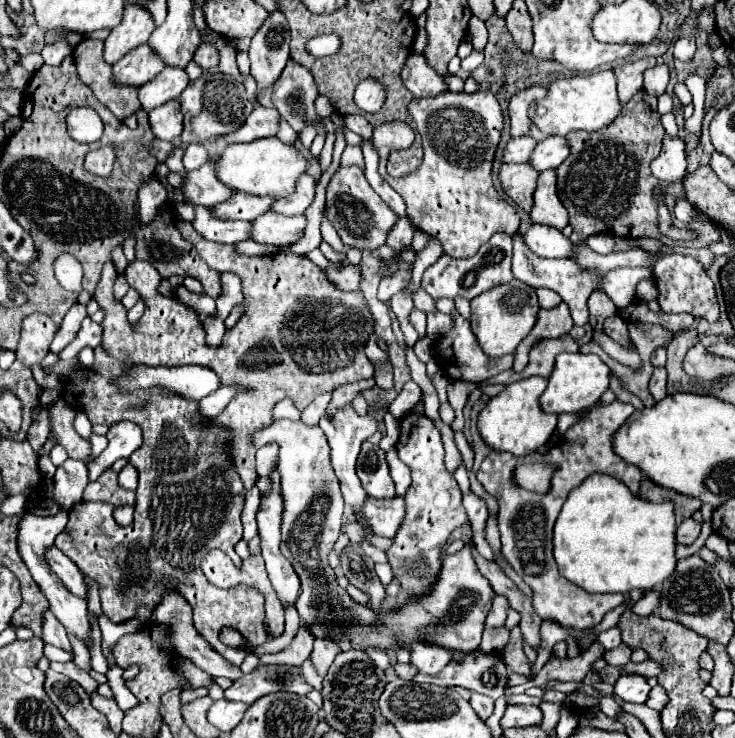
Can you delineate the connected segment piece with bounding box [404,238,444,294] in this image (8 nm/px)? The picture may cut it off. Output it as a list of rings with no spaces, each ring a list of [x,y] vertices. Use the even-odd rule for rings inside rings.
[[[432,238],[432,240],[426,244],[424,250],[416,252],[416,260],[414,260],[414,264],[412,264],[412,286],[408,286],[408,288],[404,288],[404,290],[410,292],[410,294],[414,294],[416,286],[420,286],[422,272],[424,272],[430,264],[434,264],[442,254],[444,254],[444,248],[442,248],[442,244],[440,244],[436,238]]]

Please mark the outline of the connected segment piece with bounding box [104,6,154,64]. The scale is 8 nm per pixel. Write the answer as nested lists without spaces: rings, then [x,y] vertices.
[[[126,6],[120,26],[116,26],[104,42],[104,60],[108,64],[116,64],[132,48],[146,44],[152,32],[154,24],[148,12],[144,12],[144,8]]]

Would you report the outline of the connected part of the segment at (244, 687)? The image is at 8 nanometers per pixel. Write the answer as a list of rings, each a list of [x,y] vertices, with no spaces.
[[[270,664],[270,666],[260,666],[250,674],[244,674],[224,692],[224,698],[252,704],[258,698],[272,692],[294,692],[306,696],[310,690],[314,688],[306,682],[300,666]]]

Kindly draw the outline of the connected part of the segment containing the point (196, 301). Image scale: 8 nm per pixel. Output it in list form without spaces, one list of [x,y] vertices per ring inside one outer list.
[[[184,286],[176,288],[176,298],[190,306],[200,316],[200,320],[204,320],[204,316],[210,316],[216,310],[216,304],[208,294],[192,294]]]

